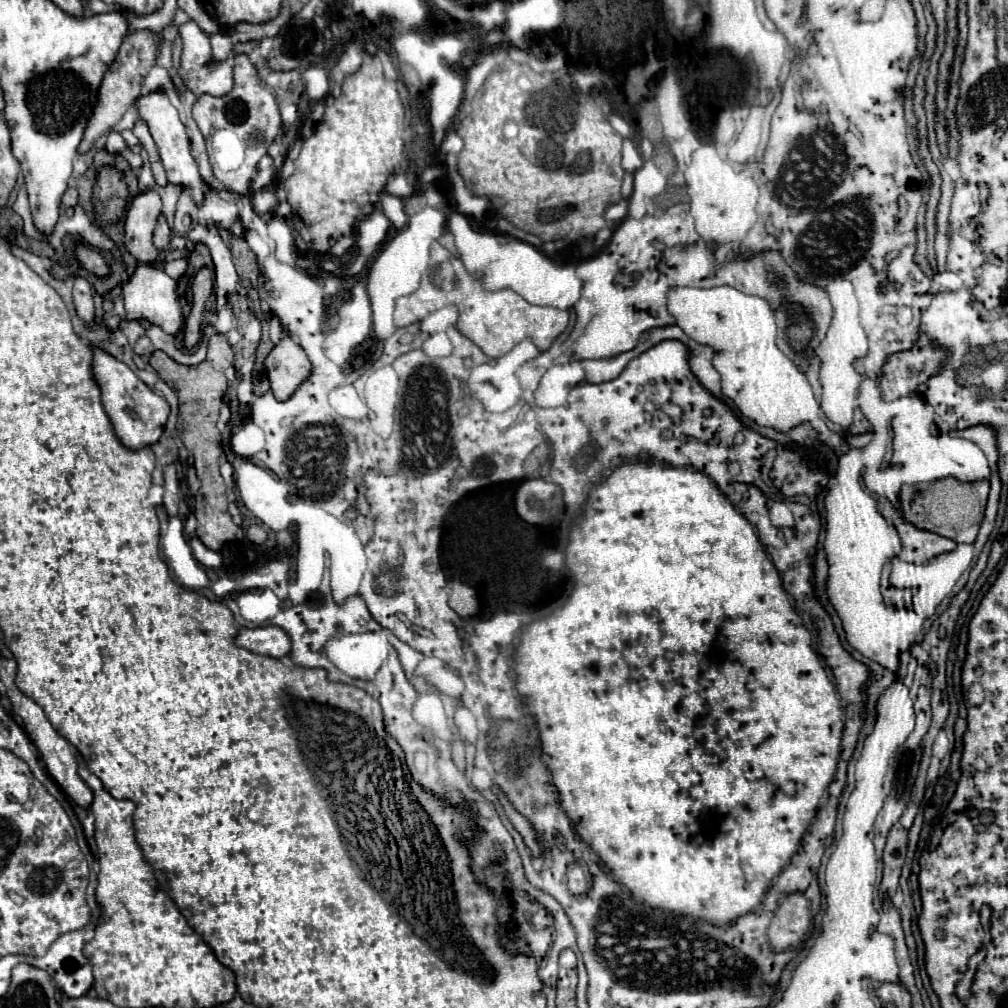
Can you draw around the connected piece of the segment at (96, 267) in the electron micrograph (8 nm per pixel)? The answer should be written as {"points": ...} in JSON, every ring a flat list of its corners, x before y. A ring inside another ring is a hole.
{"points":[[78,245,76,255,78,255,78,259,80,259,80,263,82,263,82,267,84,267,86,271,92,271,92,273,96,273,96,275,108,275,108,273,110,273,110,267,108,267,106,259,104,259,96,249]]}

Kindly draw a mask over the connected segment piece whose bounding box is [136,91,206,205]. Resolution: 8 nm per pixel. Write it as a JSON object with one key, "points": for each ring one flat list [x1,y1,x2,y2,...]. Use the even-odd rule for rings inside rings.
{"points":[[152,91,144,97,140,97,136,101,138,105,138,111,140,111,140,117,148,123,150,127,150,133,156,141,156,147,158,147,158,153,160,153,160,159,162,159,162,165,166,169,166,175,168,175,168,183,172,185,180,185,180,187,188,187,190,189,190,195,194,199,196,205,202,205,204,201,204,179,198,171,198,163,196,159,192,157,190,153,190,141,186,137,186,129,178,117,178,111,172,107,168,95,164,91]]}

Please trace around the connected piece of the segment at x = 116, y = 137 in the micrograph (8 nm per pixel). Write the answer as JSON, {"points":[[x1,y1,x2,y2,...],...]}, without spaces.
{"points":[[110,131,108,141,106,141,106,149,108,149,110,153,120,153,122,149,126,149,126,141,122,139,122,135,120,135,120,133]]}

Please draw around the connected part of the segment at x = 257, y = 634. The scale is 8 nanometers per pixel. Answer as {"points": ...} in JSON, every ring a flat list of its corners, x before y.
{"points":[[274,625,258,627,258,629,240,627,238,635,234,637,234,643,248,651,256,651,260,655,268,655,276,659,286,657,290,651,288,635,280,627,274,627]]}

